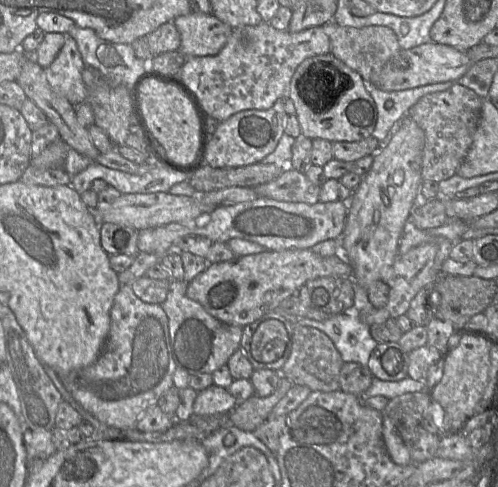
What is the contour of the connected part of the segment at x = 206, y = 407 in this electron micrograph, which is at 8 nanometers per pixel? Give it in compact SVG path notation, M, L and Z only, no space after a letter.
M212 384L199 391L193 405L195 415L229 414L237 406L228 389Z

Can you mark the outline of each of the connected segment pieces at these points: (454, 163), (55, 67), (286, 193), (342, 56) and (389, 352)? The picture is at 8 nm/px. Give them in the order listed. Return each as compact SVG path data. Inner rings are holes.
M454 84L451 88L427 94L421 97L408 111L408 118L412 119L423 130L425 143L422 152L422 179L423 181L440 182L457 173L473 142L482 108L482 98L473 90Z
M68 33L65 42L55 60L44 69L47 81L60 95L73 105L79 105L87 100L89 88L82 79L85 69L77 43Z
M289 166L275 180L255 187L259 198L269 198L284 202L319 202L321 186L313 184L307 176Z
M331 21L321 26L330 39L331 51L337 59L358 72L367 85L378 85L378 77L384 66L401 52L394 31L386 26L354 28L340 26Z
M397 342L378 343L372 351L368 369L383 381L400 381L408 377L408 353Z

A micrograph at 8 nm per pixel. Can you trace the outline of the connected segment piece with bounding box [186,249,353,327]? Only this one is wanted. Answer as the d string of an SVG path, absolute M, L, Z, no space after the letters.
M312 249L264 251L235 257L226 262L208 264L205 271L187 284L186 295L191 300L201 304L216 319L228 325L244 327L265 314L275 311L282 301L294 294L298 294L305 283L320 277L349 277L353 279L353 268L343 258L342 254L323 257L313 252Z

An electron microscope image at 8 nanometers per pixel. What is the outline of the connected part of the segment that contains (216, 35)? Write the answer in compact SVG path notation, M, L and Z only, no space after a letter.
M191 11L173 20L181 35L180 50L185 57L213 56L225 46L232 27L213 14Z

